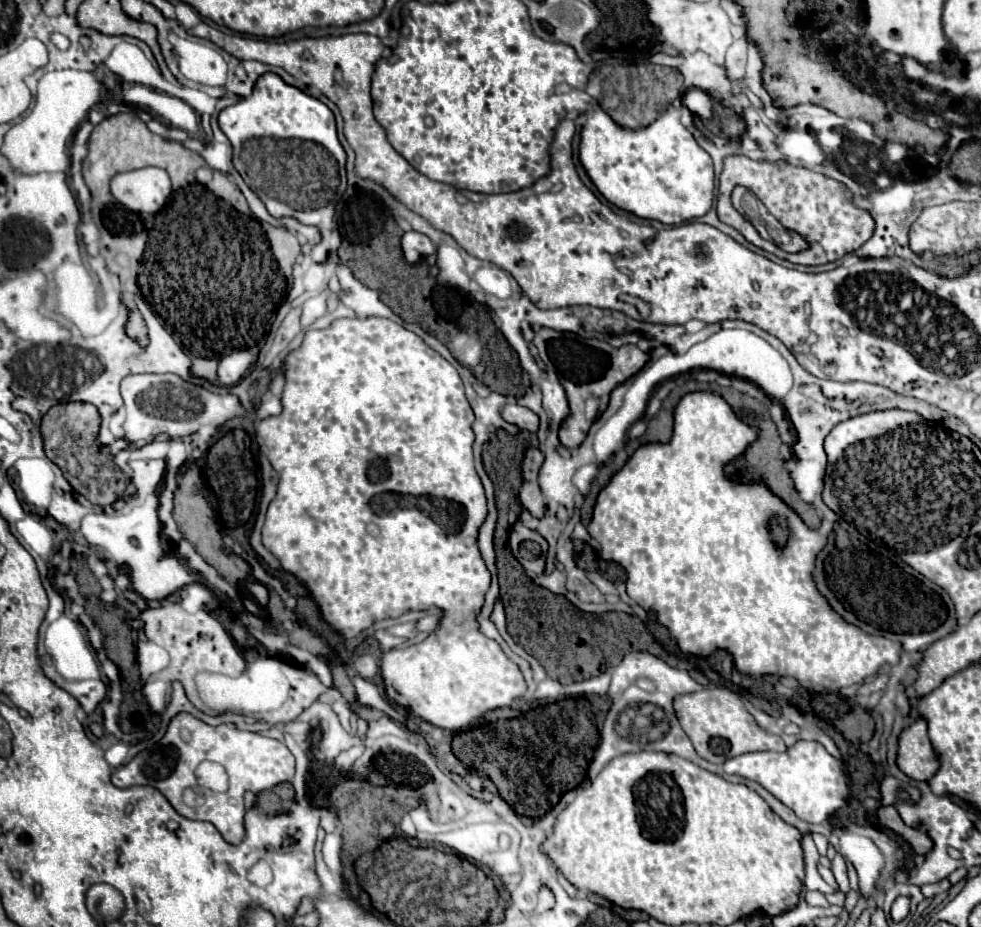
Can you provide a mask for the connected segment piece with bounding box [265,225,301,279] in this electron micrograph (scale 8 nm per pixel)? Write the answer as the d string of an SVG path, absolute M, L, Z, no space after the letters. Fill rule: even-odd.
M265 225L265 231L267 231L267 239L271 243L271 251L279 263L279 269L283 271L283 275L289 279L291 277L291 269L293 269L293 263L297 259L297 255L301 253L301 245L297 241L295 235L291 235L287 229L283 227L271 227L271 225Z

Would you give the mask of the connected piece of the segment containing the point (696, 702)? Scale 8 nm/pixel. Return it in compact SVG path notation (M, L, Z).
M717 687L713 691L705 689L699 693L681 695L675 699L675 713L697 755L709 763L723 765L727 759L751 751L785 751L781 737L757 727L753 717L743 707L743 701L729 689Z

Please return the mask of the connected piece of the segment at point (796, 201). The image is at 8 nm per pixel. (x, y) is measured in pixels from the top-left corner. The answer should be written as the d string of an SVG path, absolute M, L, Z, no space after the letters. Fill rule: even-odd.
M743 155L725 159L725 167L719 177L717 215L723 223L741 231L743 237L749 243L753 243L755 247L761 247L781 259L787 259L791 263L801 263L801 265L825 265L829 261L835 261L847 253L857 251L873 235L871 215L867 211L857 209L851 203L851 193L841 183L827 179L821 173L813 173L809 169L791 167L787 163L753 161ZM737 185L749 187L763 201L763 205L773 213L773 217L777 221L781 221L781 225L785 229L797 231L809 243L809 247L799 253L785 253L775 243L761 239L761 235L755 231L755 227L741 215L737 215L737 211L731 207L729 195L731 195L733 187L737 187Z

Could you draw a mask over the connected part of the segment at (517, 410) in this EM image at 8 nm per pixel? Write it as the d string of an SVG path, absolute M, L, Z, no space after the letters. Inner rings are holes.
M507 403L501 409L501 417L507 423L513 423L519 429L525 429L525 431L531 431L531 433L535 433L539 429L539 417L533 411L529 411L527 407L521 407L521 405L509 405Z

